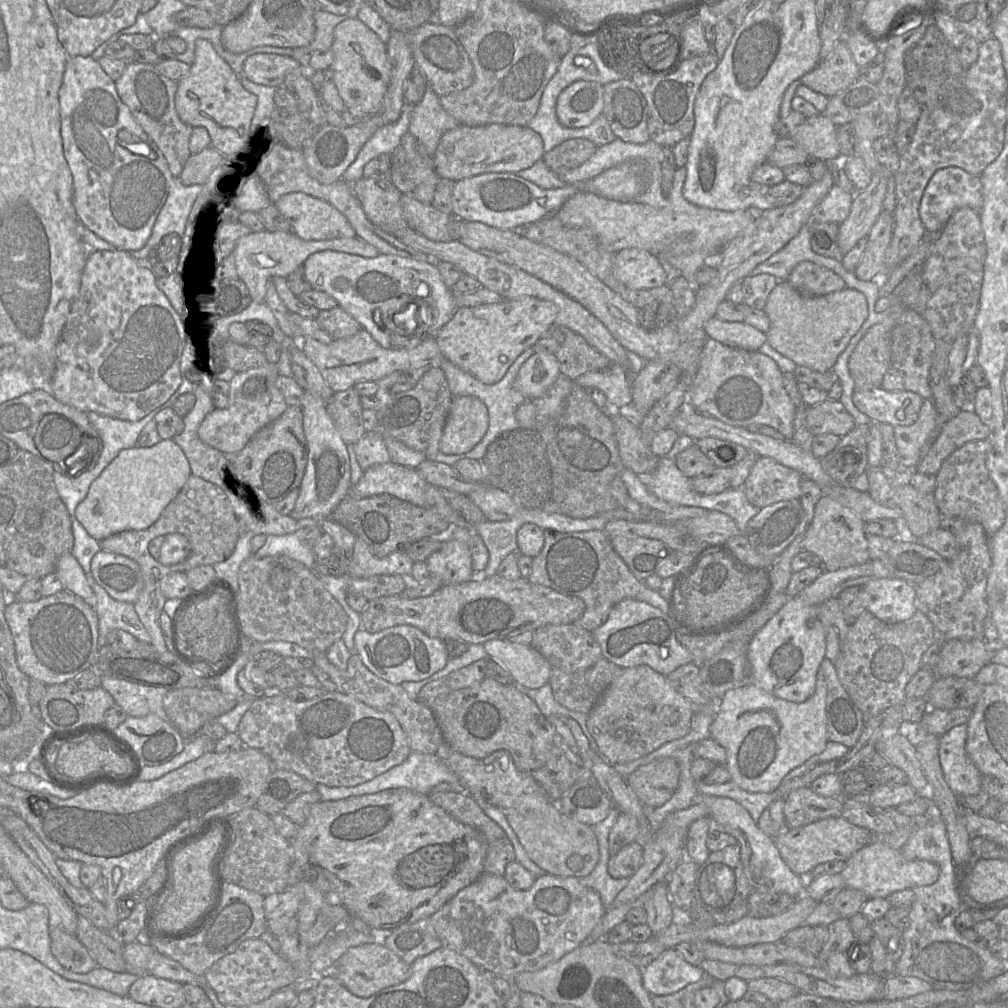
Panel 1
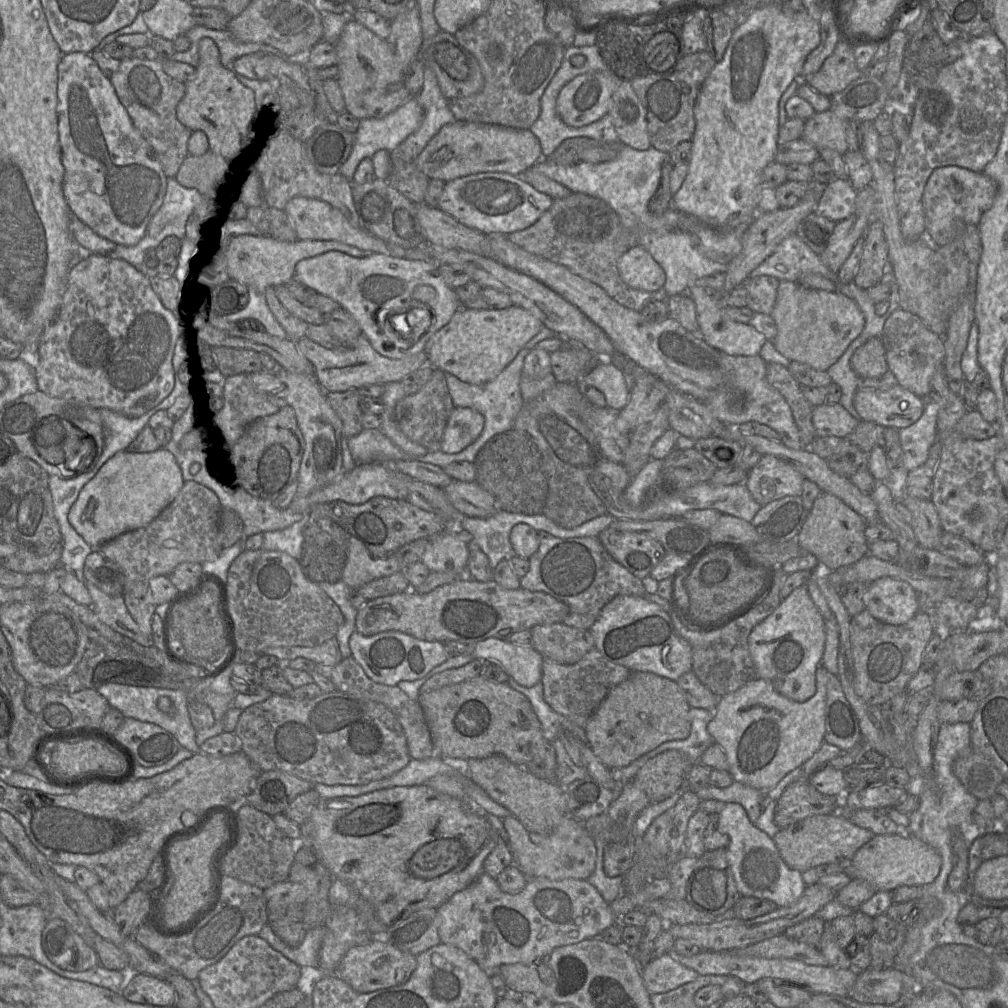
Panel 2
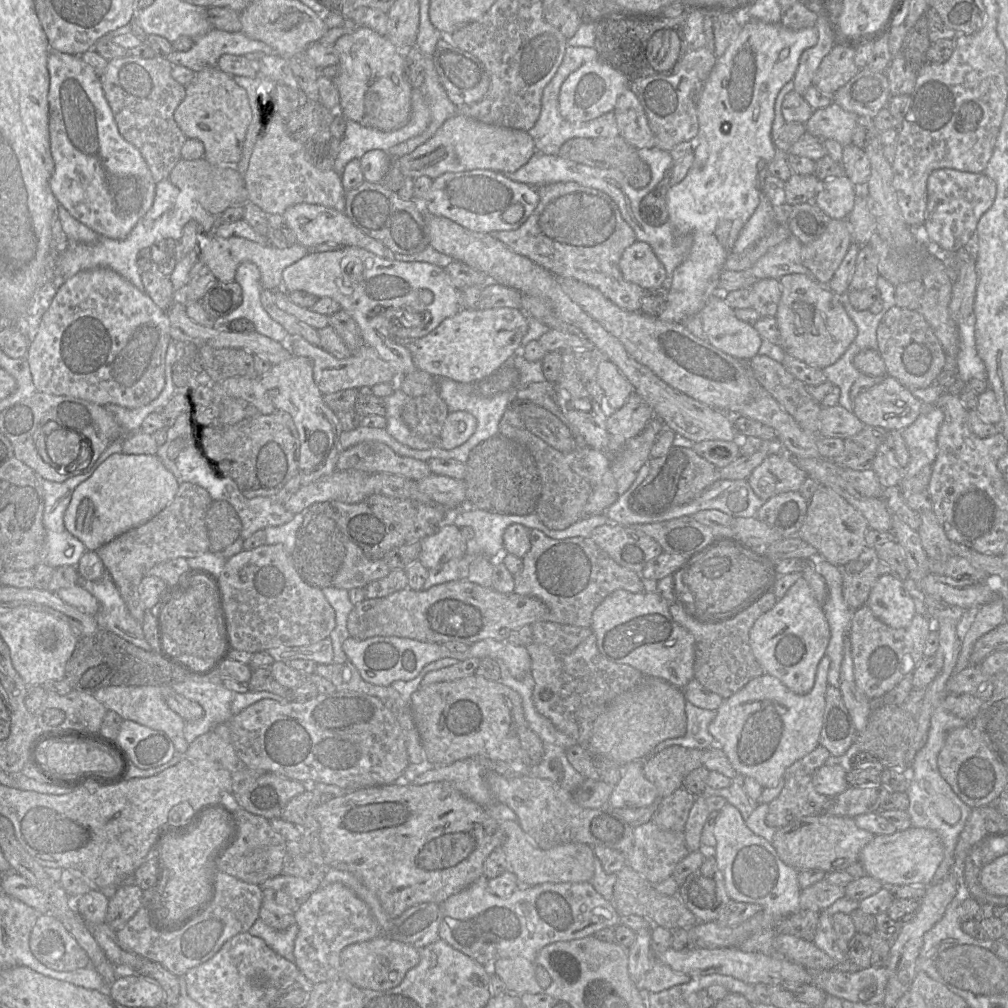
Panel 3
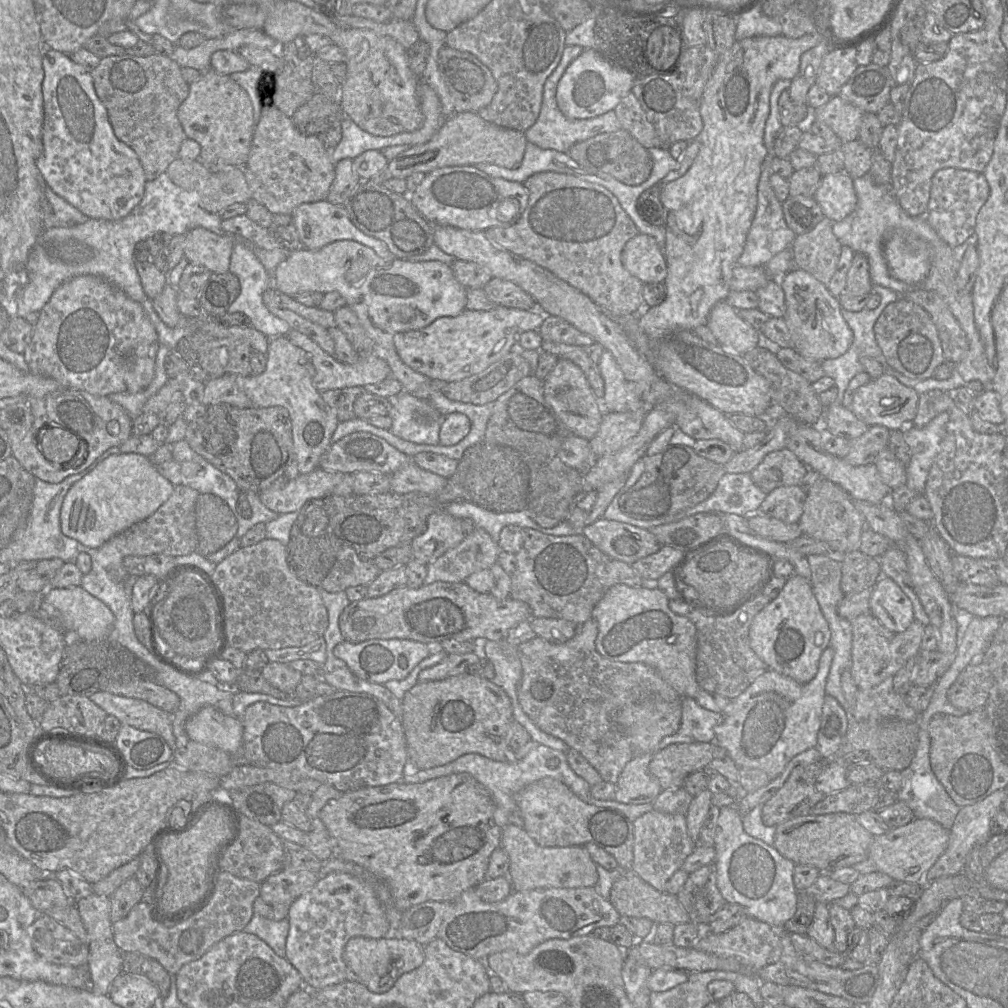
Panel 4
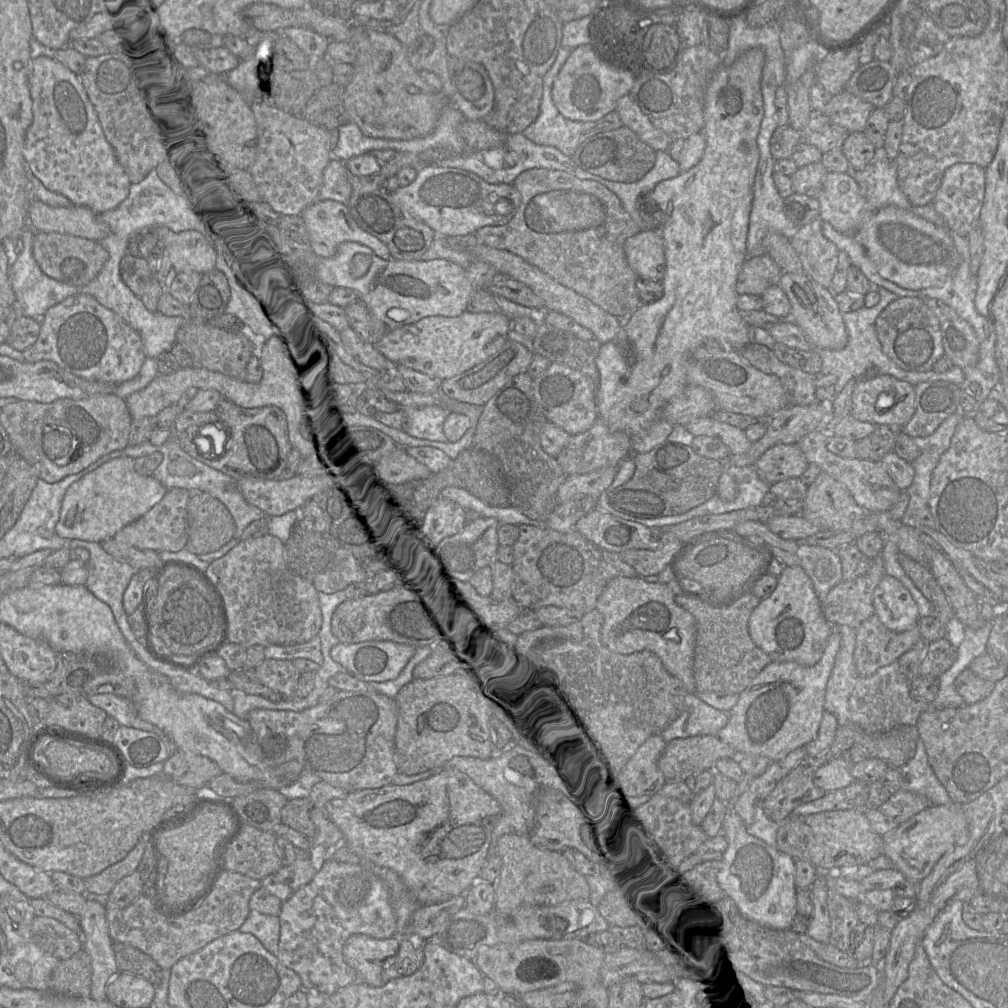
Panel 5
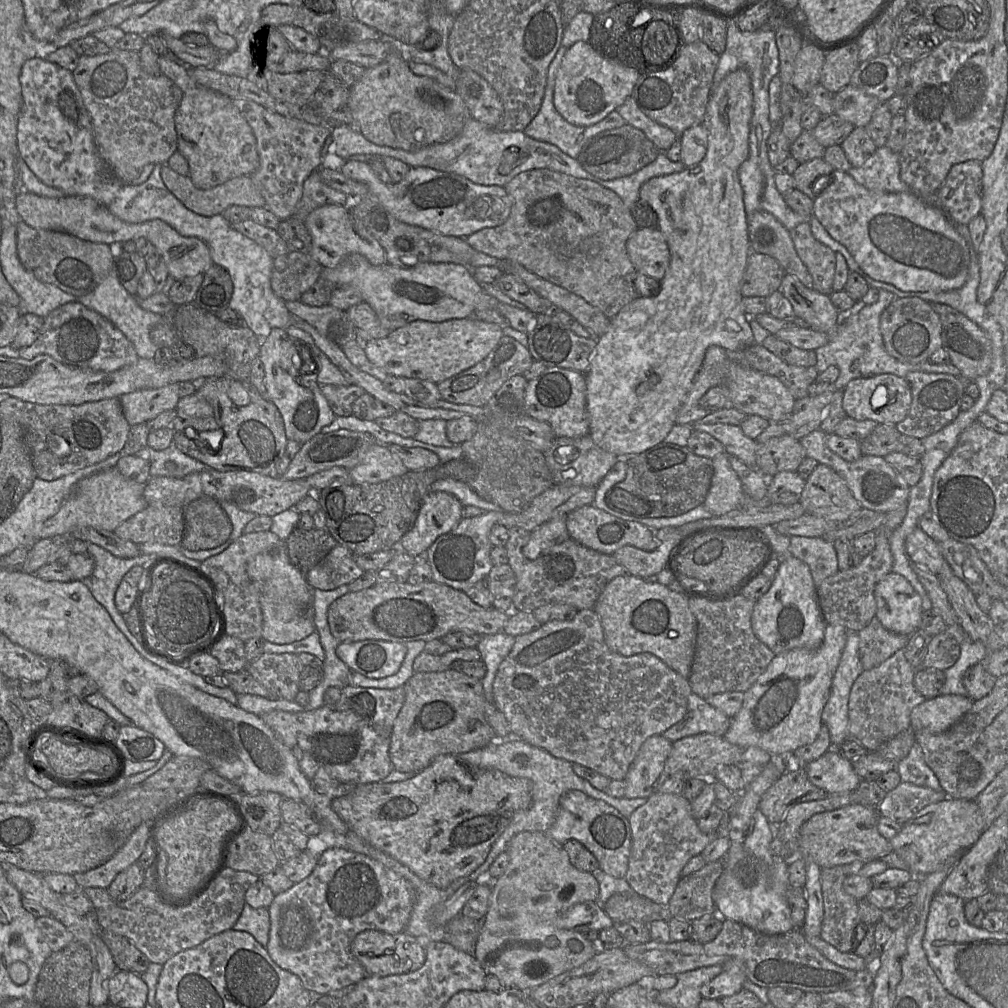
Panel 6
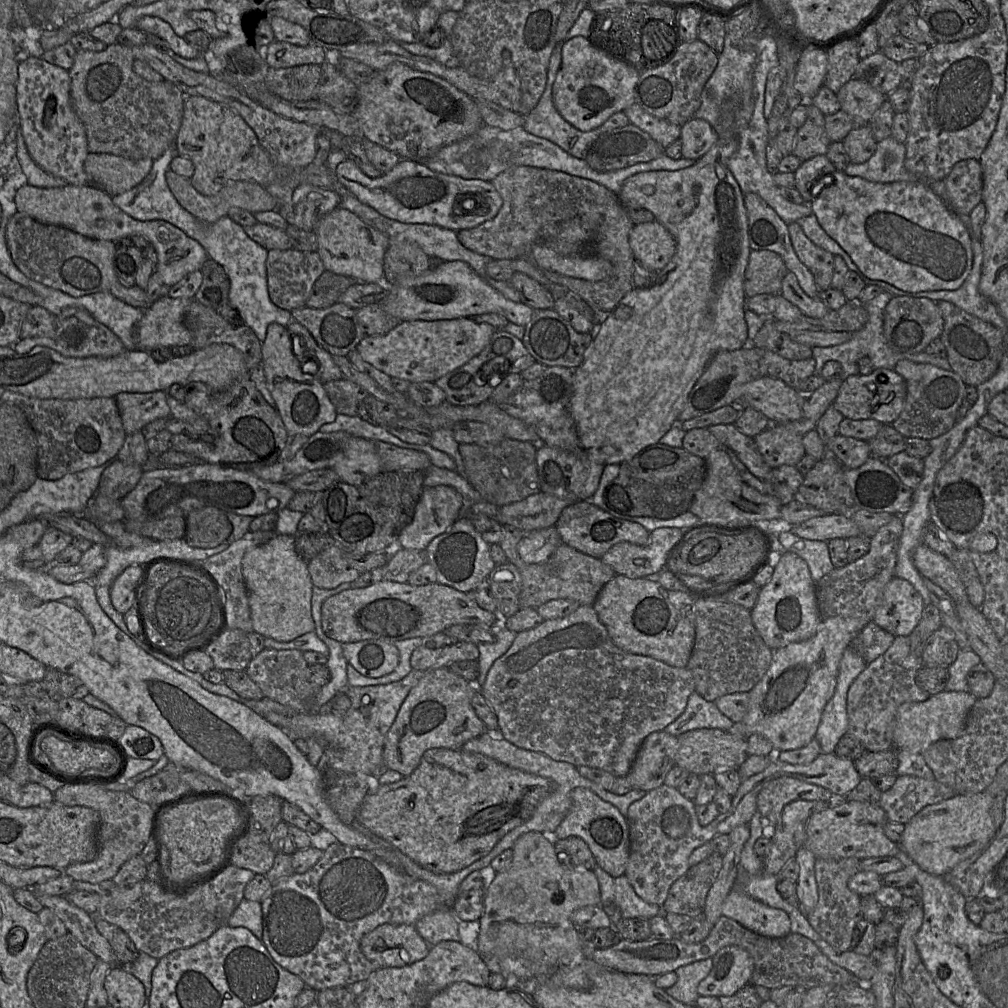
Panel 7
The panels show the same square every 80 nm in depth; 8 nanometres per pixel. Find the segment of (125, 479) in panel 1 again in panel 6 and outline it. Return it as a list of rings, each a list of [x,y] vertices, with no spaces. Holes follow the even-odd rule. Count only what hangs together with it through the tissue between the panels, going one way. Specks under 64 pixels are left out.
[[[115,467],[89,475],[75,484],[59,511],[43,523],[39,530],[39,538],[70,535],[73,530],[81,527],[93,527],[114,532],[120,524],[148,506],[143,495],[144,487],[145,484],[125,478]]]

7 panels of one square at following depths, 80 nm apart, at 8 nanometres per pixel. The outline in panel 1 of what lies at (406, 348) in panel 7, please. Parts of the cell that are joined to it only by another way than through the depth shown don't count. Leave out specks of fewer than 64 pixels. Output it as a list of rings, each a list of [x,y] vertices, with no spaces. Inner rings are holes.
[[[531,296],[503,299],[498,303],[475,307],[457,307],[450,321],[435,334],[440,357],[448,359],[484,384],[497,383],[524,350],[550,332],[557,313],[558,308],[554,303]]]

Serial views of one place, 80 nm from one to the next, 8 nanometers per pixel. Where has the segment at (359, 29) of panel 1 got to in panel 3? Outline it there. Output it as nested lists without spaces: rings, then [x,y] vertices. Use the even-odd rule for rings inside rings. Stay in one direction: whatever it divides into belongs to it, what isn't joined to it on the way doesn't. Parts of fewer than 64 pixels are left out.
[[[360,26],[334,43],[339,55],[340,75],[336,80],[340,102],[336,113],[362,126],[393,131],[405,126],[411,116],[413,88],[405,73],[405,54],[374,30]]]

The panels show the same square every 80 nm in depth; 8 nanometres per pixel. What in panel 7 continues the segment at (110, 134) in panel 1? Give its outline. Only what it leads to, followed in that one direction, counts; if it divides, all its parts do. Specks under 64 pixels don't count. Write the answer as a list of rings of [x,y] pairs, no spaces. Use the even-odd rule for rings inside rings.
[[[28,57],[18,64],[18,80],[16,85],[17,111],[19,125],[27,151],[33,161],[45,172],[65,180],[74,186],[92,185],[84,171],[84,162],[89,154],[85,127],[75,110],[70,97],[71,79],[69,72],[50,64],[42,58]]]

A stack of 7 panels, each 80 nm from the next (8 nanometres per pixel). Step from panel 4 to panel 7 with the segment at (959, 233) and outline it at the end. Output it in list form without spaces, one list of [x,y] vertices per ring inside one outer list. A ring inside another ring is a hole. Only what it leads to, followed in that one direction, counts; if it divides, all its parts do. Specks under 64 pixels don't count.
[[[979,160],[957,162],[944,179],[949,208],[957,215],[970,215],[982,201],[983,176]]]

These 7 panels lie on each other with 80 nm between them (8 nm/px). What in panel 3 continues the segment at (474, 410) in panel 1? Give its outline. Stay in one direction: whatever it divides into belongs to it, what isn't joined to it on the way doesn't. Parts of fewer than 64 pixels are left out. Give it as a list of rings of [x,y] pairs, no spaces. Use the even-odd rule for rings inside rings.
[[[457,411],[448,414],[439,438],[439,446],[452,450],[464,444],[475,432],[476,418],[466,412]]]

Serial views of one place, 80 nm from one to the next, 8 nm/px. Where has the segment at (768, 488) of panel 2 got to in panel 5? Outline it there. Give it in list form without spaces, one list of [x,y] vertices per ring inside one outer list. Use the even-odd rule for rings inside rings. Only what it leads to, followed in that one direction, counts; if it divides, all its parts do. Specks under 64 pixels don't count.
[[[778,444],[756,461],[754,467],[759,478],[769,485],[789,479],[800,478],[808,462],[797,444]]]

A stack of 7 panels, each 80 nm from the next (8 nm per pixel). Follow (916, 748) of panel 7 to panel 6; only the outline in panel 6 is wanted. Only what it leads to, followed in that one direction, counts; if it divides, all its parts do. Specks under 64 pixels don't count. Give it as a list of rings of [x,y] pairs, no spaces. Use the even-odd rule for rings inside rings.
[[[939,695],[914,707],[910,715],[910,728],[916,732],[927,730],[943,733],[962,719],[971,709],[973,700],[968,696]]]

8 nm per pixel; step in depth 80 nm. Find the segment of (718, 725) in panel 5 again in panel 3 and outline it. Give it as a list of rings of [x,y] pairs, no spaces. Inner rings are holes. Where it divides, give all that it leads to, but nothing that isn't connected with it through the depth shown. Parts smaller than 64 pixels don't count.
[[[686,701],[685,713],[687,717],[687,730],[685,735],[660,742],[653,749],[650,756],[673,745],[700,750],[706,750],[715,745],[714,737],[710,734],[708,726],[715,719],[717,715],[716,710],[702,709]]]

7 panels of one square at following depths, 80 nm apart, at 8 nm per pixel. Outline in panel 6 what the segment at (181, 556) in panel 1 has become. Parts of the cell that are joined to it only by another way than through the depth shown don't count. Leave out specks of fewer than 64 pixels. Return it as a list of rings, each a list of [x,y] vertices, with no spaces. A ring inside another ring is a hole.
[[[147,506],[120,524],[114,533],[135,544],[181,545],[185,531],[183,508]]]

